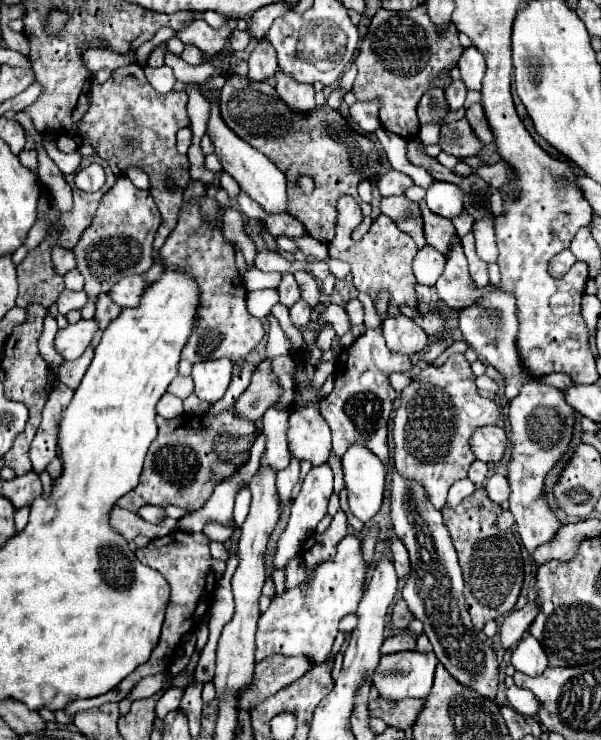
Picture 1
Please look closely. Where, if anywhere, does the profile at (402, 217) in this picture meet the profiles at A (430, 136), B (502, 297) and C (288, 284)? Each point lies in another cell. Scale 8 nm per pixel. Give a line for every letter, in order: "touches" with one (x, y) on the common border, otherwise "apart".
A: apart
B: apart
C: apart

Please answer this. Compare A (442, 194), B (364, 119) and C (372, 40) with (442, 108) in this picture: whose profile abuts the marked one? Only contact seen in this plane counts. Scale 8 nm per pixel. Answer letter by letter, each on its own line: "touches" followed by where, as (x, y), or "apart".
A: apart
B: apart
C: touches (420, 99)

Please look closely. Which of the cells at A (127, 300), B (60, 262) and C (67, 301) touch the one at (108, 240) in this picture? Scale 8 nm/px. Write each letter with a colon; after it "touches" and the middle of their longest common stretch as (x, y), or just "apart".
A: touches (122, 277)
B: touches (74, 258)
C: touches (87, 298)

